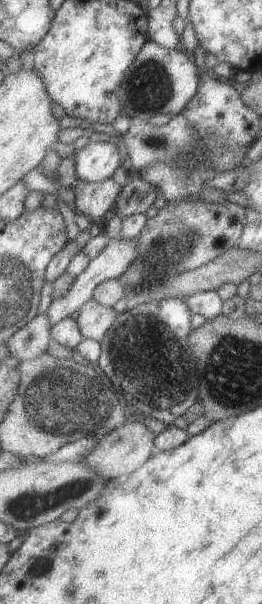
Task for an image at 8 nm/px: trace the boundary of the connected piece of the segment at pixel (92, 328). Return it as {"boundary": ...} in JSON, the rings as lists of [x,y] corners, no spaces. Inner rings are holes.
{"boundary":[[[92,299],[80,309],[76,318],[84,339],[93,339],[101,343],[117,316],[118,313],[113,308],[103,306],[101,302]]]}

